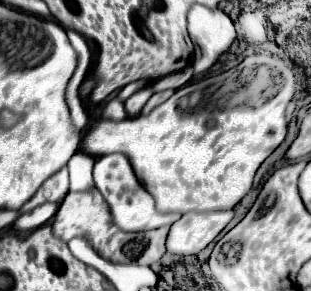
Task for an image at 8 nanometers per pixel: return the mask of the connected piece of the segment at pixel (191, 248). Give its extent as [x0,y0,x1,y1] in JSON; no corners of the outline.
[166,210,232,254]

